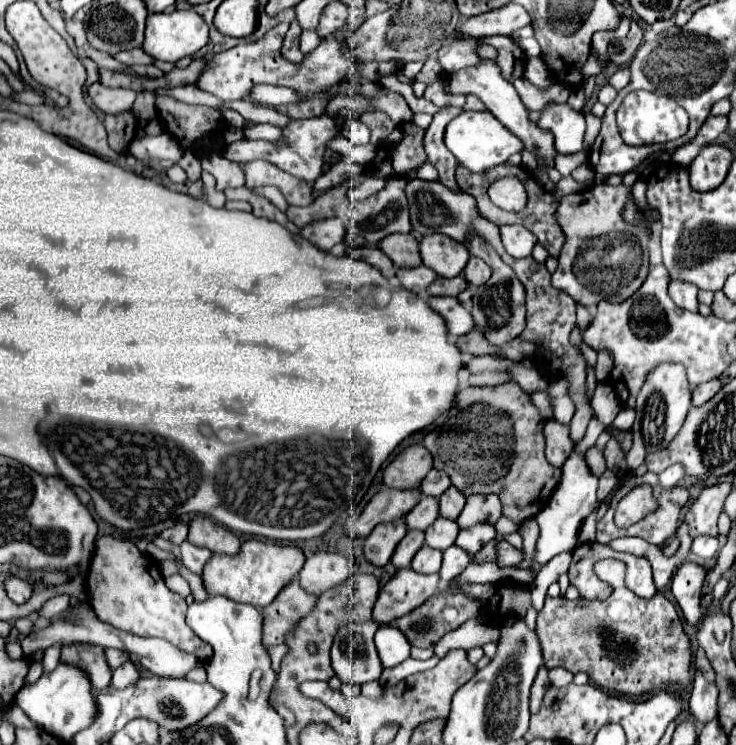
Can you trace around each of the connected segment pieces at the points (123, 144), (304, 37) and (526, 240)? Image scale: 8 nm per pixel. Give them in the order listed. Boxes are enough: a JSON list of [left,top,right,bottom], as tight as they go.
[[95,110,137,152],[301,30,319,54],[501,224,537,258]]

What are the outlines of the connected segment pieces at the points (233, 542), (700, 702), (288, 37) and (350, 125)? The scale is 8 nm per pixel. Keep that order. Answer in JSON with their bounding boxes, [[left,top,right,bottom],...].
[[189,516,241,554],[689,672,717,724],[281,20,303,62],[341,116,369,144]]

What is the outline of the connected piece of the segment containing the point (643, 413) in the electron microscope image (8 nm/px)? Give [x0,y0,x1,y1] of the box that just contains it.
[625,362,691,470]

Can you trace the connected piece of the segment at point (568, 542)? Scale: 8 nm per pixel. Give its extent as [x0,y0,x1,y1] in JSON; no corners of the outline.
[529,452,597,574]

